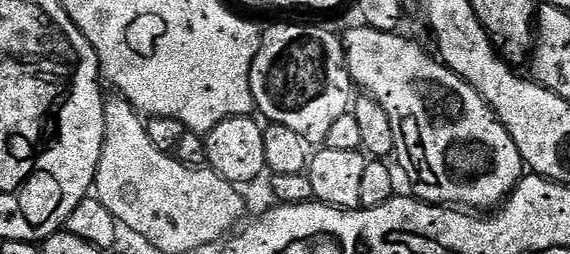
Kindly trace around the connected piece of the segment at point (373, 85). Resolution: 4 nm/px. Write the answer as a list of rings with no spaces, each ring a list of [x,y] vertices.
[[[359,25],[360,27],[352,27],[348,32],[343,32],[344,40],[344,56],[348,62],[348,72],[352,75],[353,84],[357,88],[360,87],[365,96],[374,101],[378,101],[378,105],[382,105],[382,109],[386,109],[386,115],[390,117],[390,125],[394,125],[394,141],[396,149],[395,158],[400,158],[400,167],[408,174],[408,179],[412,182],[411,194],[415,198],[423,199],[425,203],[433,205],[455,205],[460,209],[480,209],[476,207],[492,207],[503,204],[504,200],[511,195],[513,189],[520,184],[521,179],[526,174],[526,168],[522,157],[518,153],[518,145],[514,145],[514,141],[510,137],[510,133],[506,133],[506,129],[500,124],[496,114],[492,112],[488,102],[478,94],[470,84],[462,81],[462,77],[458,77],[458,73],[454,73],[450,68],[445,67],[439,58],[427,55],[418,44],[406,36],[400,35],[396,31],[379,31],[367,25]]]

